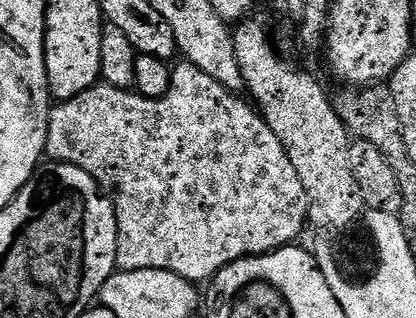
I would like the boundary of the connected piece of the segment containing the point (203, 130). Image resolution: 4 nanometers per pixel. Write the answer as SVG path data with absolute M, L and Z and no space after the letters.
M184 60L181 63L180 67L177 65L173 69L170 88L166 96L161 98L144 98L132 90L119 90L107 84L97 84L82 92L82 96L56 102L52 106L52 115L48 117L48 139L44 145L44 152L53 162L68 162L72 166L82 168L110 199L116 209L116 265L120 270L165 270L174 272L193 284L204 284L219 270L240 258L268 254L271 250L281 250L283 246L293 245L308 222L308 197L302 188L302 180L298 180L298 172L294 172L294 164L290 164L286 148L278 140L278 136L274 136L274 132L264 123L259 113L243 97L240 99L240 96L218 84L218 80L206 76L206 72L202 72L191 62Z

